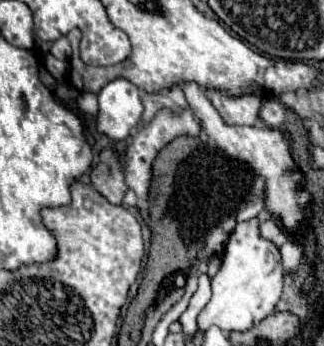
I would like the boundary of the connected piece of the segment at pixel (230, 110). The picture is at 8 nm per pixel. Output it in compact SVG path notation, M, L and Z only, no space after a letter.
M209 91L207 97L227 125L255 125L259 119L261 99L255 95L229 97L219 91Z

